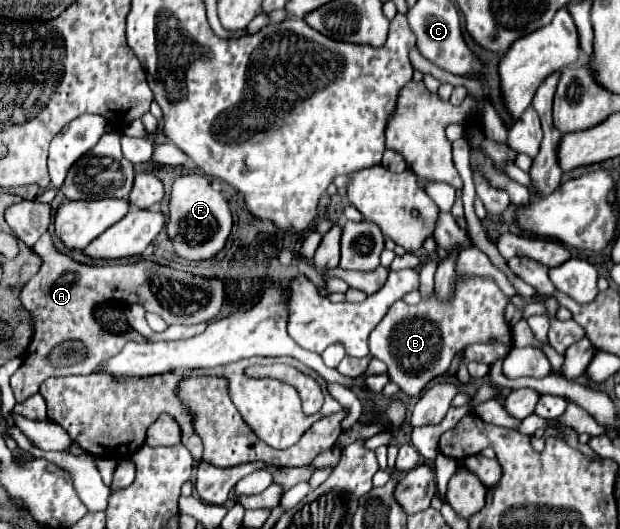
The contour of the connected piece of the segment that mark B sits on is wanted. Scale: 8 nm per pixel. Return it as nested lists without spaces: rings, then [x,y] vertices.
[[[473,277],[465,281],[465,285],[457,285],[453,301],[447,303],[437,301],[435,295],[431,295],[429,299],[417,305],[407,305],[403,301],[397,301],[389,307],[381,323],[371,331],[369,351],[373,357],[381,359],[389,367],[389,379],[395,381],[403,393],[419,395],[421,389],[435,377],[435,373],[443,373],[443,367],[451,365],[451,349],[461,349],[467,343],[493,343],[493,341],[499,341],[509,349],[513,347],[511,325],[505,319],[505,307],[507,307],[507,297],[501,293],[501,289],[497,289],[497,285],[493,285],[493,281],[489,281],[489,277],[487,279]]]

